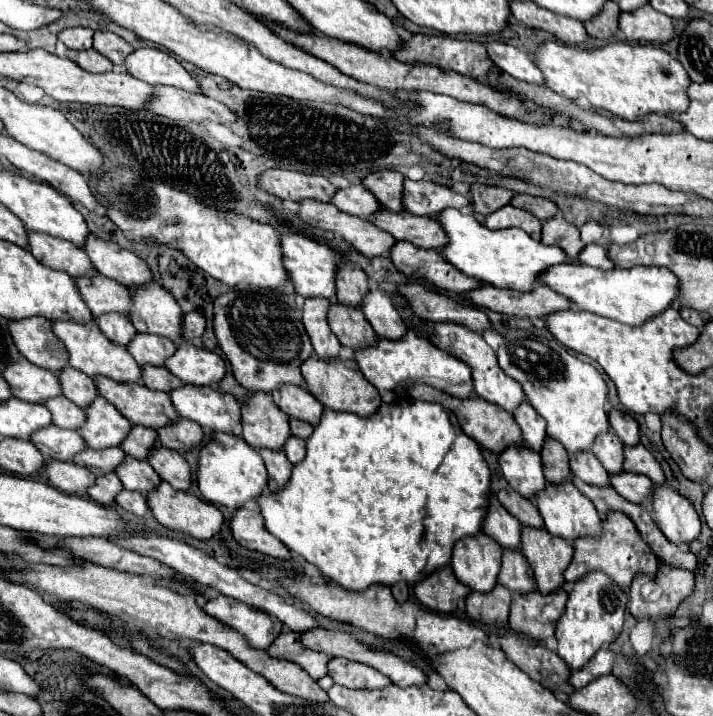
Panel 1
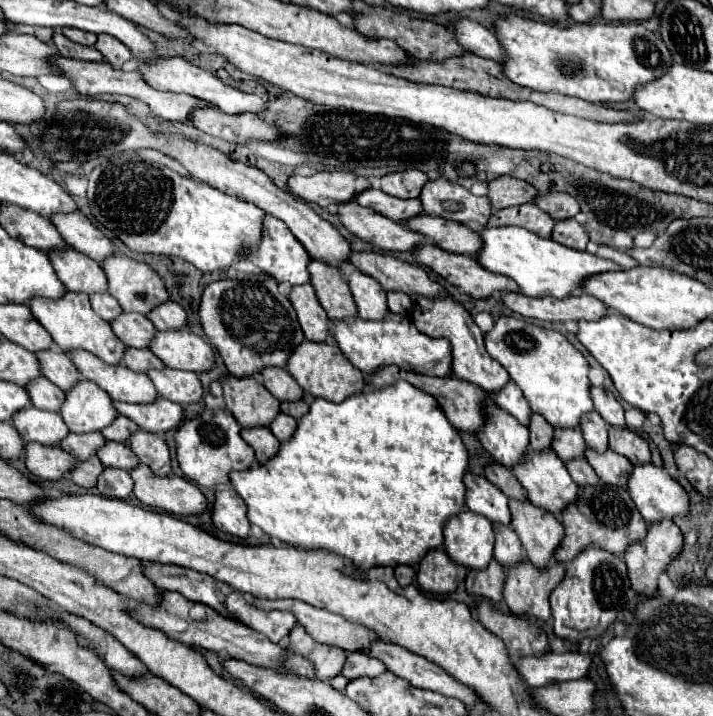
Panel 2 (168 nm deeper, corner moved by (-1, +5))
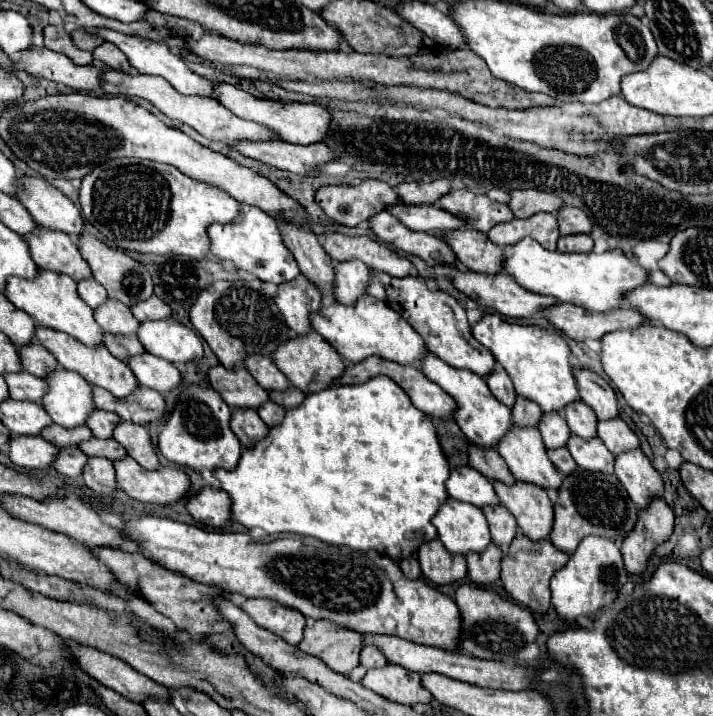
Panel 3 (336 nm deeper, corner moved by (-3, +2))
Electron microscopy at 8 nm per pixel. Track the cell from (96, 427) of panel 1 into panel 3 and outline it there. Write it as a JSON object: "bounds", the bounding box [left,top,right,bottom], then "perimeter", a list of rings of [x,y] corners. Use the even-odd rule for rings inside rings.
{"bounds":[40,368,94,428],"perimeter":[[[56,368],[44,380],[48,382],[48,390],[40,404],[48,416],[64,428],[86,424],[86,418],[94,410],[90,384],[80,374],[64,368]]]}

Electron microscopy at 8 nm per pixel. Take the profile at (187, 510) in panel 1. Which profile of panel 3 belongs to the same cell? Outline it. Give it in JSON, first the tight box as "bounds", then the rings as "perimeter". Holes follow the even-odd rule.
{"bounds":[112,456,190,504],"perimeter":[[[128,456],[112,464],[118,488],[140,502],[174,504],[182,500],[190,488],[190,480],[180,468],[158,466],[158,470],[144,470],[134,458]]]}

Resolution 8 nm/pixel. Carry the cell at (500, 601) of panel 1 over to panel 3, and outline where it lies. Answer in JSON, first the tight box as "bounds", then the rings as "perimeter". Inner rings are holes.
{"bounds":[468,544,502,584],"perimeter":[[[488,544],[484,552],[468,554],[468,576],[472,578],[474,584],[492,584],[494,580],[500,578],[500,560],[502,560],[502,550],[496,544]]]}

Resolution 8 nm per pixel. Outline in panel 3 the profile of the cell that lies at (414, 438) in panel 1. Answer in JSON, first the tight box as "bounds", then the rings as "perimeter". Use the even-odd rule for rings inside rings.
{"bounds":[214,376,450,560],"perimeter":[[[376,376],[376,378],[370,378],[368,382],[352,384],[352,386],[336,384],[336,386],[330,386],[328,390],[308,394],[300,406],[286,410],[284,420],[278,426],[272,426],[268,430],[268,434],[264,436],[264,440],[258,440],[252,448],[246,448],[242,452],[240,462],[234,470],[224,470],[224,468],[214,470],[214,478],[220,482],[220,490],[224,490],[232,500],[232,506],[230,506],[232,518],[236,522],[244,524],[246,528],[258,526],[268,534],[294,532],[294,534],[318,538],[328,544],[344,544],[344,546],[350,546],[352,550],[360,550],[360,552],[378,550],[380,554],[386,554],[394,560],[408,558],[412,552],[416,552],[420,548],[420,544],[434,540],[438,536],[438,532],[432,524],[432,516],[438,512],[438,508],[448,498],[448,492],[444,486],[448,476],[450,476],[448,460],[440,448],[440,442],[436,438],[436,430],[434,430],[432,422],[428,420],[426,414],[416,410],[416,406],[412,406],[412,402],[404,394],[404,390],[400,390],[400,386],[396,386],[396,382],[392,382],[386,376]]]}

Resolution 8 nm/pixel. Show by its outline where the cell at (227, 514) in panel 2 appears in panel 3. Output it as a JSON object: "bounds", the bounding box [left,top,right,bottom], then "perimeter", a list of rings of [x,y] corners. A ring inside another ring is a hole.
{"bounds":[186,486,230,528],"perimeter":[[[204,486],[198,494],[186,500],[186,510],[194,520],[212,528],[222,528],[230,520],[230,498],[222,490]]]}

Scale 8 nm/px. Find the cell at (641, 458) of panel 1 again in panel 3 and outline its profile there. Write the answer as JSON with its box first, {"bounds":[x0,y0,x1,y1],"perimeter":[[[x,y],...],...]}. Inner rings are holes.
{"bounds":[596,416,640,454],"perimeter":[[[618,416],[610,418],[606,422],[598,422],[596,432],[598,432],[598,438],[606,444],[606,448],[612,454],[620,454],[620,452],[626,452],[626,450],[632,450],[632,448],[640,448],[636,434]]]}

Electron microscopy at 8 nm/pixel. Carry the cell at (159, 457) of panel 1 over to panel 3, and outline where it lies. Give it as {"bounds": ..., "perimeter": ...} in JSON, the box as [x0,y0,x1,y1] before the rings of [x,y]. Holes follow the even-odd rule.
{"bounds":[112,422,160,470],"perimeter":[[[120,422],[116,426],[112,438],[116,442],[120,442],[126,448],[128,456],[132,456],[142,468],[156,470],[160,466],[156,450],[150,442],[150,434],[144,426],[134,424],[134,422]]]}

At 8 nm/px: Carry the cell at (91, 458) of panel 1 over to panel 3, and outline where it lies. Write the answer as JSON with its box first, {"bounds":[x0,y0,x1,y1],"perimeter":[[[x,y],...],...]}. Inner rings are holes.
{"bounds":[40,424,92,448],"perimeter":[[[52,424],[40,436],[46,438],[48,442],[52,442],[58,448],[64,448],[64,446],[78,446],[82,440],[92,438],[92,432],[88,430],[88,426],[76,426],[76,428],[68,430],[68,428],[62,428],[62,426]]]}

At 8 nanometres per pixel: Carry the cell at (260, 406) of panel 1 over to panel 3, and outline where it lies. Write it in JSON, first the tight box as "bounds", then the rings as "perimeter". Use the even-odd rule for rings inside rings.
{"bounds":[208,364,268,408],"perimeter":[[[222,364],[208,370],[210,386],[222,396],[230,408],[258,408],[268,400],[268,392],[248,374],[244,366],[226,370]]]}

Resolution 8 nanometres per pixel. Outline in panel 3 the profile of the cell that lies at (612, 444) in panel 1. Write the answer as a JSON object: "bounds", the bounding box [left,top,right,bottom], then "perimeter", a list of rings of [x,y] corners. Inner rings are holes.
{"bounds":[564,400,596,438],"perimeter":[[[582,400],[574,402],[572,406],[568,406],[568,410],[564,410],[566,414],[566,422],[572,434],[580,436],[580,438],[594,438],[596,436],[596,416],[594,410],[590,410]]]}

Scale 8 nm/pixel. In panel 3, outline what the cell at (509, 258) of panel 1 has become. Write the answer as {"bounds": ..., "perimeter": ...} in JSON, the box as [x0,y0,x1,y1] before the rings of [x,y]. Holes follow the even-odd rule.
{"bounds":[504,238,648,312],"perimeter":[[[524,238],[512,246],[510,252],[512,256],[506,258],[504,268],[520,286],[542,296],[554,296],[558,302],[570,302],[594,312],[620,308],[628,292],[648,282],[648,272],[634,264],[622,250],[608,250],[602,254],[562,254],[548,252],[532,238]]]}

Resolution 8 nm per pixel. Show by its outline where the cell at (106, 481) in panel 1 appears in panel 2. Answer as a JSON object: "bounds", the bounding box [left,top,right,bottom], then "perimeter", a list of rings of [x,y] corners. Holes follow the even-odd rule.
{"bounds":[72,457,104,489],"perimeter":[[[92,457],[88,461],[78,461],[76,467],[72,469],[72,481],[80,487],[92,489],[102,471],[104,471],[104,465],[100,463],[98,457]]]}

